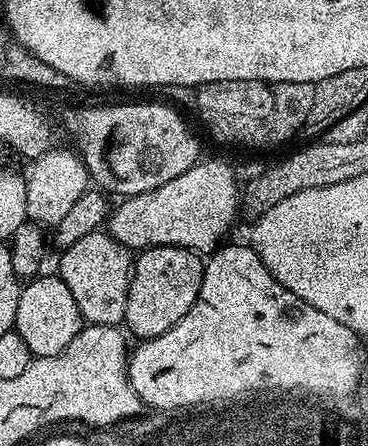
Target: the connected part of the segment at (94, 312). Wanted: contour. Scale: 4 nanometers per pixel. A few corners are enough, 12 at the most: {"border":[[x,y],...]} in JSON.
{"border":[[103,229],[63,247],[81,319],[119,327],[133,251]]}

